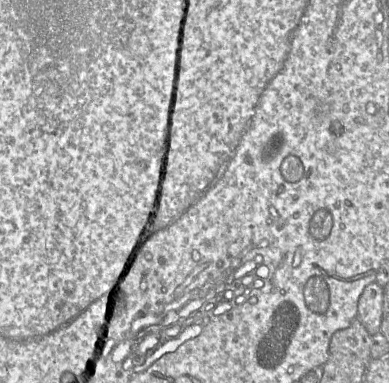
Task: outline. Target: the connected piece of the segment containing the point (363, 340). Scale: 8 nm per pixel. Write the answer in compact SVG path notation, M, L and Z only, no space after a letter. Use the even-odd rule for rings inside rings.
M356 318L352 324L336 331L329 343L329 353L353 353L364 362L371 360L372 336Z

